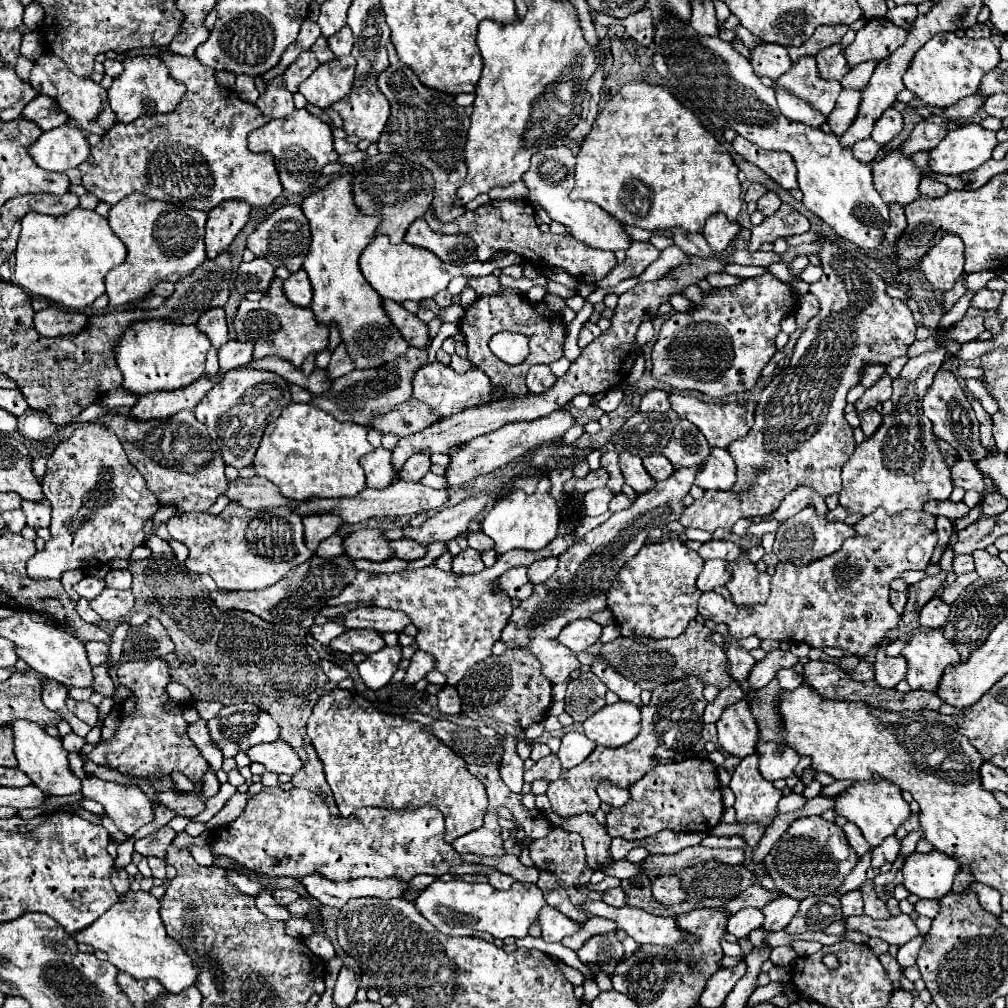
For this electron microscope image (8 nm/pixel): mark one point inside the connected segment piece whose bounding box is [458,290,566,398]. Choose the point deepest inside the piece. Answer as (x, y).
(509, 310)

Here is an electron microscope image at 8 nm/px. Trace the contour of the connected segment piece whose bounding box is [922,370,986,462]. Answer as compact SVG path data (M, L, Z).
M938 370L934 376L932 386L928 388L924 402L922 402L924 414L934 422L934 434L940 440L946 440L952 448L958 450L958 456L962 460L980 460L986 456L984 446L980 444L980 422L974 416L974 410L968 402L968 398L964 396L960 382L956 378L956 374L946 372L946 370Z

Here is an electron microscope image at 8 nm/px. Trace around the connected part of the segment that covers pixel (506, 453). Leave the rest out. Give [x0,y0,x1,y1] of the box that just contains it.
[444,410,576,488]

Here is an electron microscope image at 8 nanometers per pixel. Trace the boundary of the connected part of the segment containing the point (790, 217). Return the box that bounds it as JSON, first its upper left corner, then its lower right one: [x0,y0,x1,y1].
[748,204,810,250]

